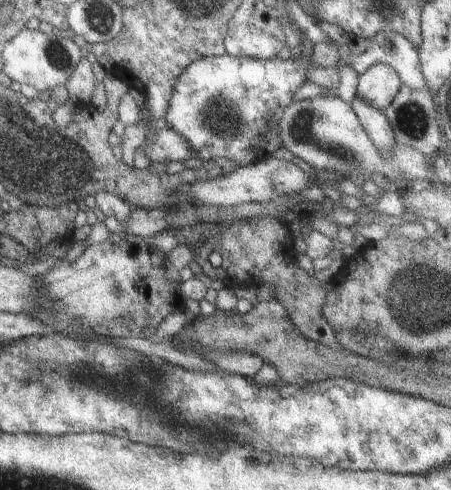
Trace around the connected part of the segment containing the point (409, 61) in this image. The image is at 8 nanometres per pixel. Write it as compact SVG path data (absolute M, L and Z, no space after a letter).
M387 31L370 40L371 46L367 51L357 56L353 56L346 46L338 44L338 56L357 74L363 74L374 64L386 64L398 74L402 85L416 91L429 89L420 69L418 49L410 42L401 35Z

